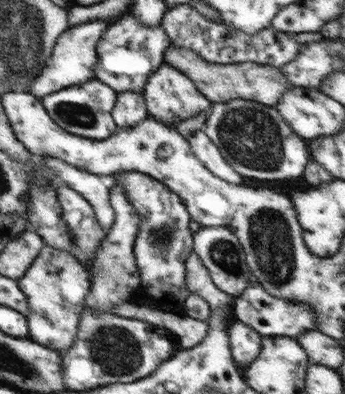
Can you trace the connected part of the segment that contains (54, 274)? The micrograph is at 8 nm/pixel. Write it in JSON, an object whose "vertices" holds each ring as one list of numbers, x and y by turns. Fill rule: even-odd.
{"vertices":[[45,244,19,280,19,284,28,303,27,337,53,350,72,349,79,334,86,295,91,292,90,272,73,254]]}

